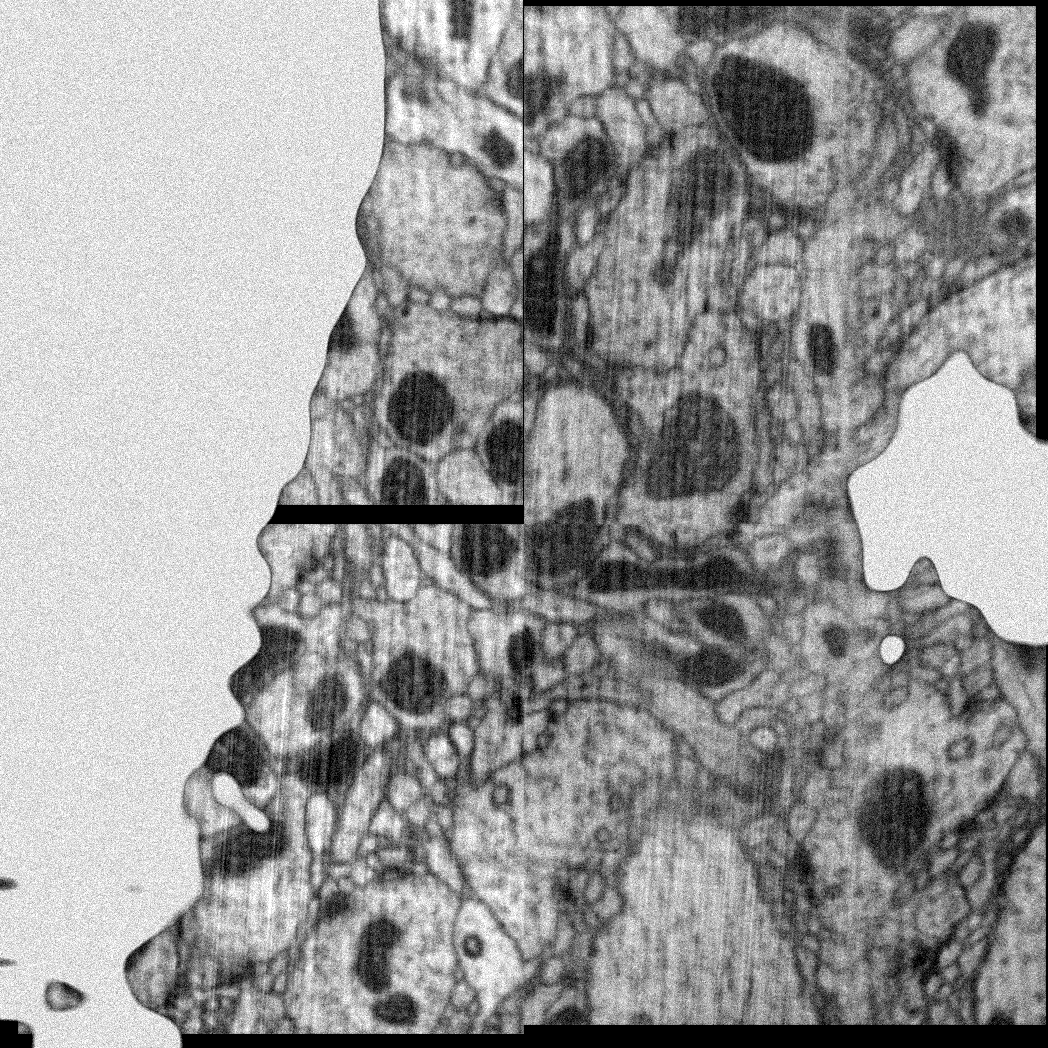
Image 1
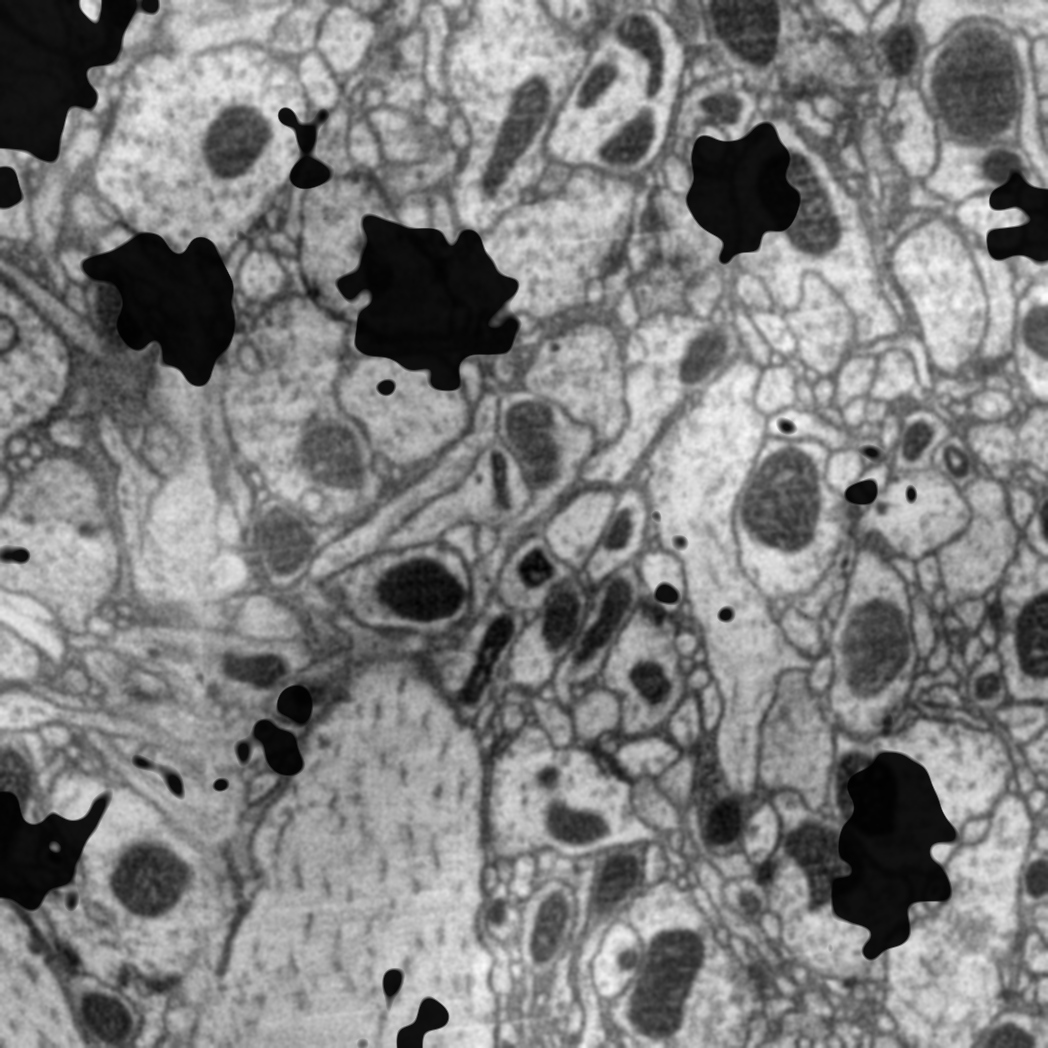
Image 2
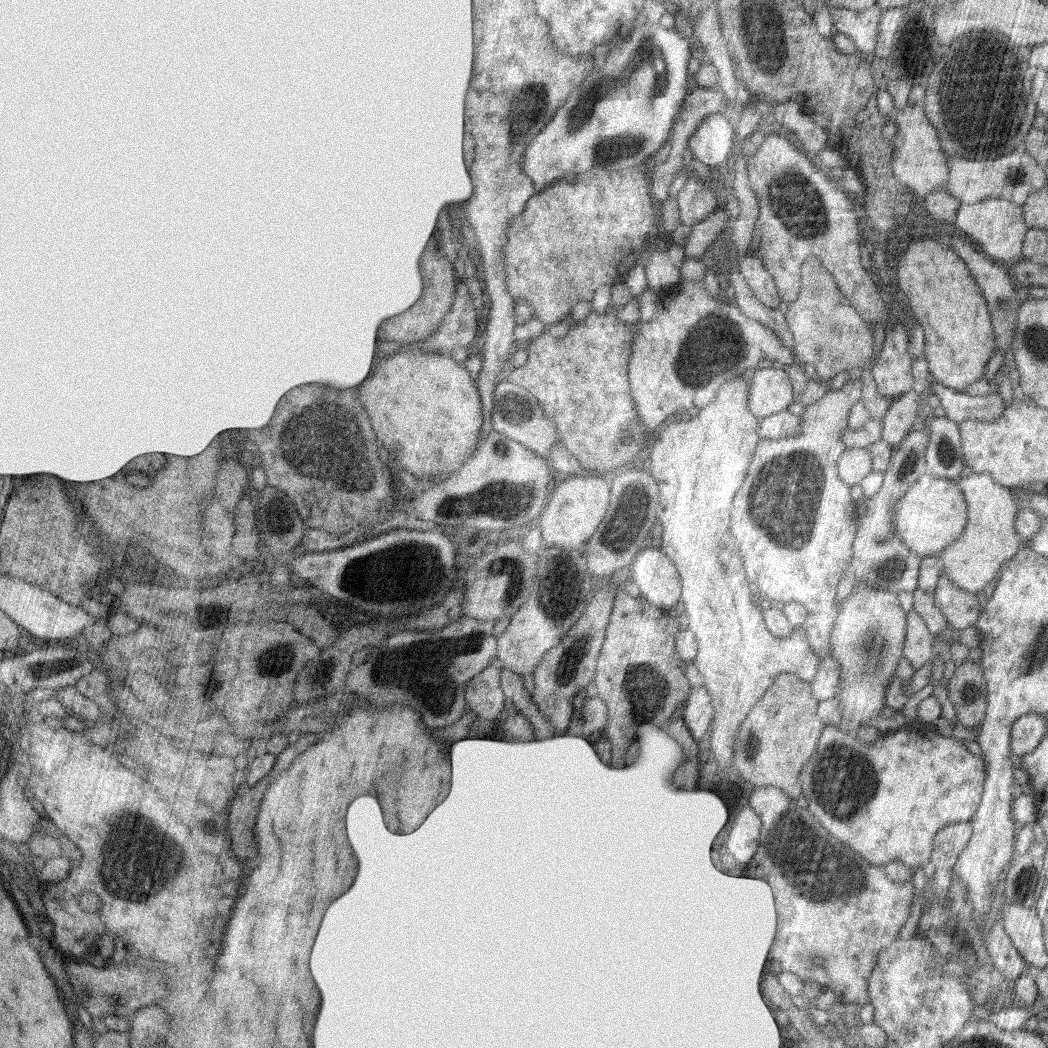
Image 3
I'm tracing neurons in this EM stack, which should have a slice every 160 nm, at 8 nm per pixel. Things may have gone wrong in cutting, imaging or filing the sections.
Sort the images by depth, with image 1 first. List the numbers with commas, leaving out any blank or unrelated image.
1, 3, 2

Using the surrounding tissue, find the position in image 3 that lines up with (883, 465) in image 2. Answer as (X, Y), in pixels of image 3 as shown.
(878, 469)

